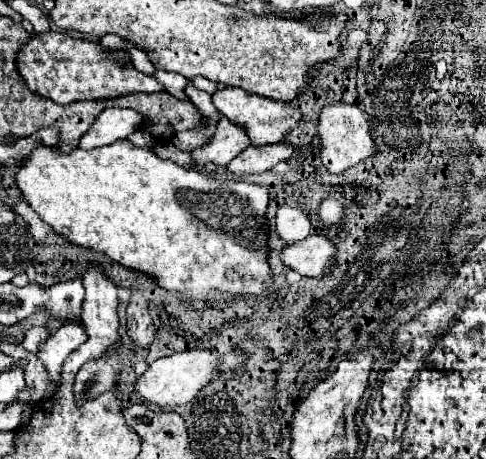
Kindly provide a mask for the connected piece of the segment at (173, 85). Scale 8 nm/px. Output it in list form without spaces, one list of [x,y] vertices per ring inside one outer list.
[[[157,69],[153,73],[153,77],[163,85],[163,89],[167,93],[171,93],[173,97],[181,99],[181,101],[189,101],[189,97],[185,95],[184,88],[187,85],[187,79],[178,73],[171,73],[171,71],[163,71],[163,69]]]

